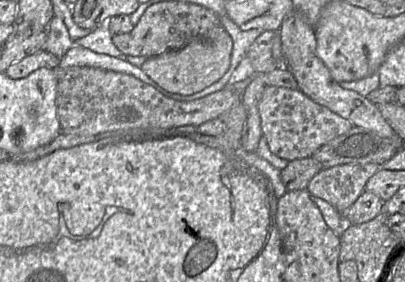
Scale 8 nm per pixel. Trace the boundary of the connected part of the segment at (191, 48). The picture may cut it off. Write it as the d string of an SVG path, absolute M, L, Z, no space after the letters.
M223 26L213 28L201 39L192 40L181 49L147 58L141 70L163 89L191 95L217 82L230 67L233 42Z

